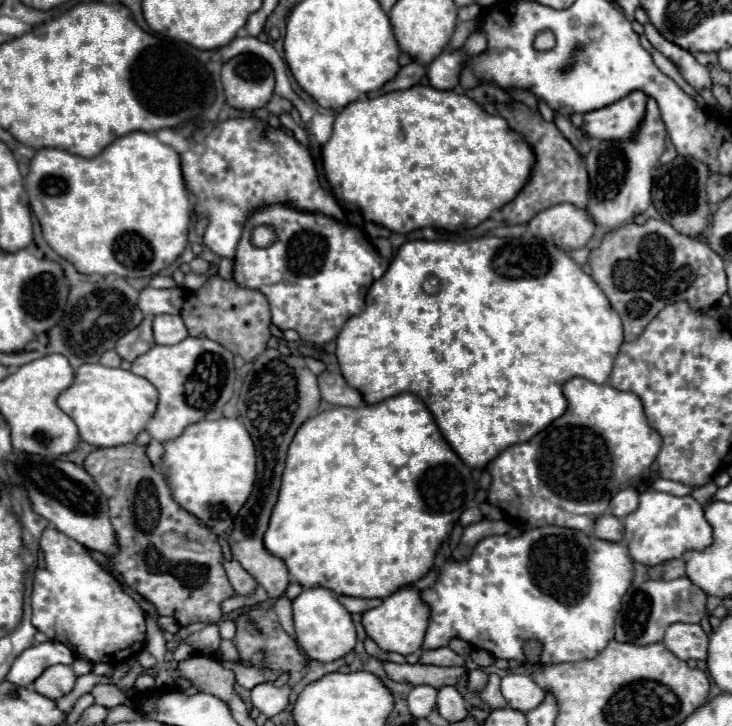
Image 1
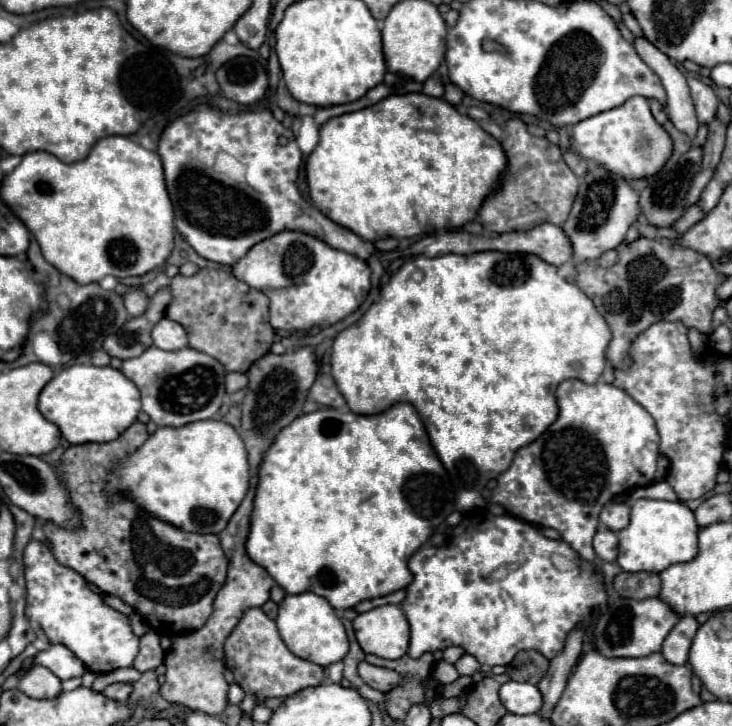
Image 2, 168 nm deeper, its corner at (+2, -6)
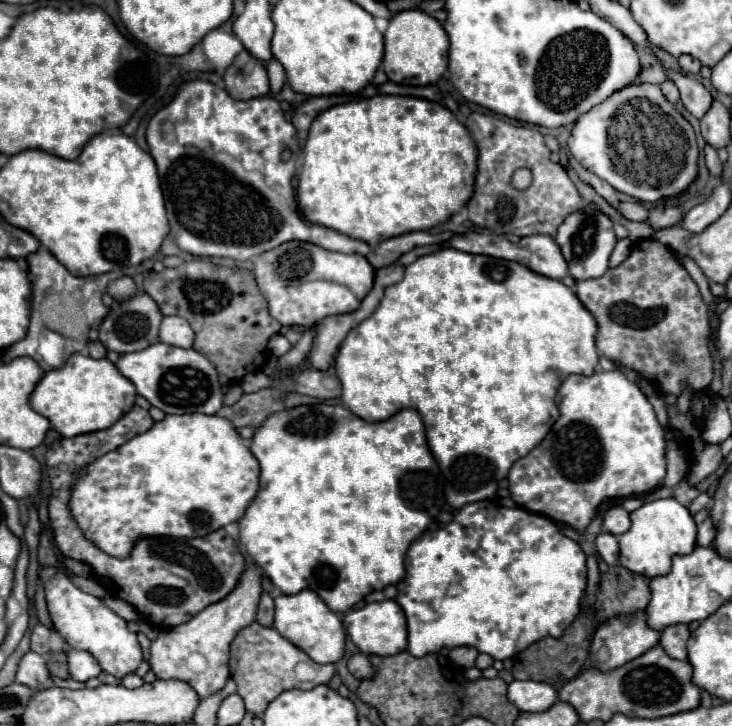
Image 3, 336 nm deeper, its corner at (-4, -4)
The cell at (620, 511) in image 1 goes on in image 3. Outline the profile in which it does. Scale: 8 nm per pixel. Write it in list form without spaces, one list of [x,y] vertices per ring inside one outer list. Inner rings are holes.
[[[616,505],[616,507],[612,507],[612,509],[606,511],[602,525],[604,525],[604,529],[606,529],[608,533],[612,533],[612,535],[622,535],[622,533],[628,531],[630,525],[632,525],[632,523],[630,523],[630,513],[628,513],[622,505]]]

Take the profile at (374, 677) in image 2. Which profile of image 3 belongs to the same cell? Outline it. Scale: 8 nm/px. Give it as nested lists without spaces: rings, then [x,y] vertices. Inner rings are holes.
[[[358,653],[354,655],[350,661],[348,661],[348,669],[352,675],[356,675],[358,679],[368,679],[372,677],[372,673],[376,673],[376,669],[372,669],[372,663],[368,661],[368,657],[364,653]]]

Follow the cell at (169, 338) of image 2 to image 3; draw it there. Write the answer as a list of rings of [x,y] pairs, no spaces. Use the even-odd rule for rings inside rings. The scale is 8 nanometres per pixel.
[[[164,317],[160,325],[160,341],[174,347],[192,347],[194,331],[182,317]]]

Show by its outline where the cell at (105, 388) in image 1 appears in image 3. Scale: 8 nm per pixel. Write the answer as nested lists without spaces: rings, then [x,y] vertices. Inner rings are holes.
[[[74,353],[62,369],[52,369],[40,379],[30,397],[30,405],[36,413],[44,415],[62,437],[76,437],[112,427],[124,411],[134,405],[134,399],[136,387],[114,363]]]

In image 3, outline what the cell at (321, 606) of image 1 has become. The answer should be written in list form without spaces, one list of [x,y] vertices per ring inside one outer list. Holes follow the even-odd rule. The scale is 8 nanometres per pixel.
[[[304,589],[294,595],[278,595],[274,599],[276,603],[276,615],[274,615],[274,627],[292,641],[298,649],[302,649],[312,661],[316,663],[336,663],[344,657],[344,625],[336,613],[324,605],[324,601],[312,593],[310,589]]]

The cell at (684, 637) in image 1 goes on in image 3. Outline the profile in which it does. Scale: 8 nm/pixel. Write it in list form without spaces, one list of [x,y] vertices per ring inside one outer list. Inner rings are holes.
[[[678,623],[678,625],[670,625],[662,631],[662,639],[660,639],[660,645],[662,649],[674,657],[674,659],[686,659],[688,653],[686,653],[686,643],[688,643],[688,637],[690,637],[690,629],[688,625],[684,623]]]

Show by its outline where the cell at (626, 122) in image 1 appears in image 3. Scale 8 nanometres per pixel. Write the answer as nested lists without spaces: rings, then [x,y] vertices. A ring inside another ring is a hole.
[[[650,83],[630,85],[584,113],[572,129],[568,149],[584,169],[642,201],[676,195],[696,179],[698,149],[694,129],[664,99],[660,87]]]

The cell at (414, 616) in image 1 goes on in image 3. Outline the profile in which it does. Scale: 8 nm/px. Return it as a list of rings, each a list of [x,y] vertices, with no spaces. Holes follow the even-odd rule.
[[[386,599],[380,603],[368,603],[362,609],[350,611],[344,617],[344,625],[354,645],[366,655],[396,655],[408,647],[408,627],[404,621],[404,613],[400,605],[396,605],[396,601]]]

